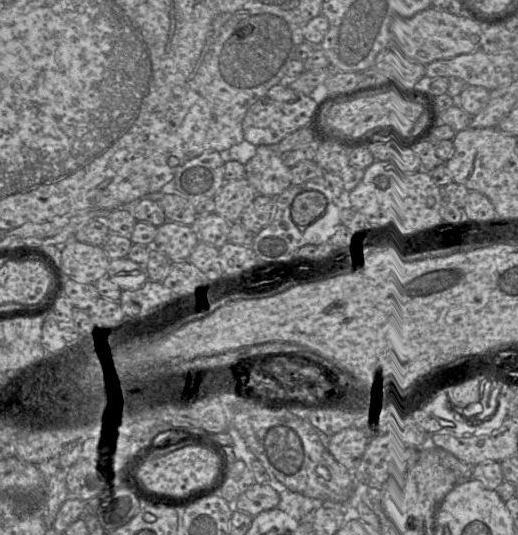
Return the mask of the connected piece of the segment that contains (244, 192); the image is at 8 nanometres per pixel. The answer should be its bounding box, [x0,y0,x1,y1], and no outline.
[214,178,257,223]

